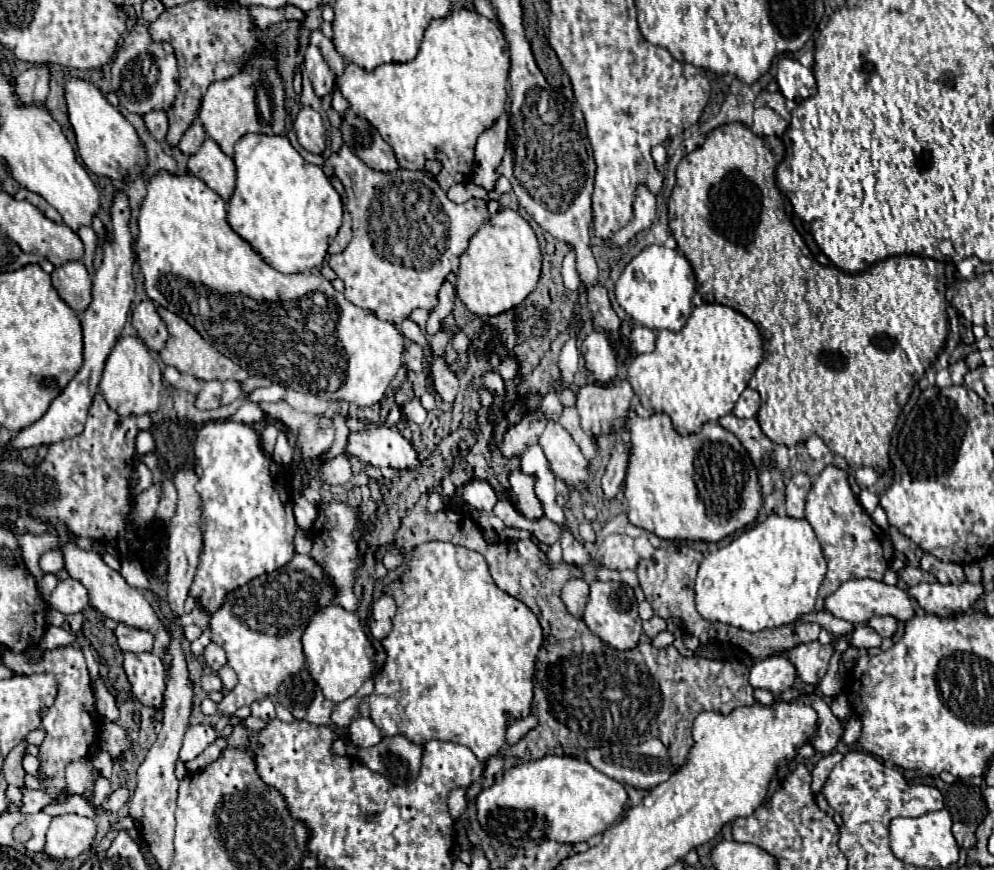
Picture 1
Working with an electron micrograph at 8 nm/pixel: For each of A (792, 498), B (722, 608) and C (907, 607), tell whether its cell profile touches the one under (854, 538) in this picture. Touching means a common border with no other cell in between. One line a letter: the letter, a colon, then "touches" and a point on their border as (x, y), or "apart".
A: touches (805, 498)
B: touches (823, 558)
C: touches (844, 582)

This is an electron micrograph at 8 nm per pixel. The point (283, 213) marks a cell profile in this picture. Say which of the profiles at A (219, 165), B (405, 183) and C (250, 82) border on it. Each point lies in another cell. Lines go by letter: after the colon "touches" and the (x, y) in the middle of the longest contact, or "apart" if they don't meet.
A: touches (235, 179)
B: touches (324, 172)
C: touches (254, 132)

